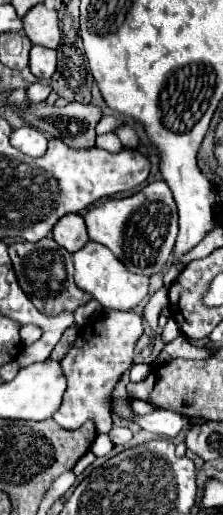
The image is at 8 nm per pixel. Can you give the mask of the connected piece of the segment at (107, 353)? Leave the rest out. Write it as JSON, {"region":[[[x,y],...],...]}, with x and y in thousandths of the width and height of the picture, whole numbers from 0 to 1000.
{"region":[[[462,602],[435,617],[399,621],[300,691],[274,699],[283,726],[300,734],[300,757],[283,769],[283,781],[265,796],[238,804],[238,816],[300,835],[354,831],[372,819],[417,816],[435,827],[435,839],[480,843],[507,827],[489,777],[525,734],[596,707],[605,695],[605,668],[641,649],[641,614],[614,606],[507,606],[507,602]]]}

